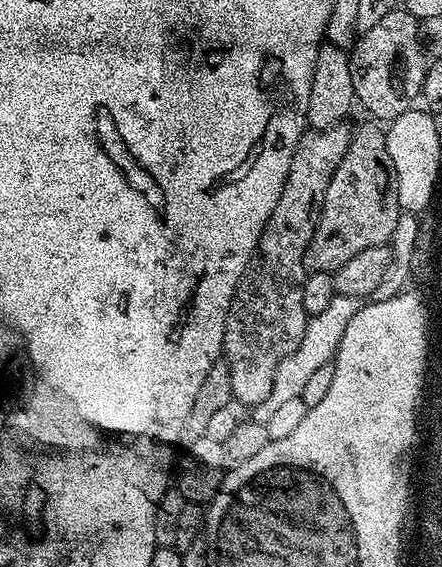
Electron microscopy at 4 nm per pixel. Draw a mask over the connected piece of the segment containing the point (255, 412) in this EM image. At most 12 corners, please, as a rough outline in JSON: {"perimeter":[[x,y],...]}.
{"perimeter":[[334,296],[305,322],[303,343],[279,363],[271,395],[252,406],[266,422],[330,364],[358,298]]}

